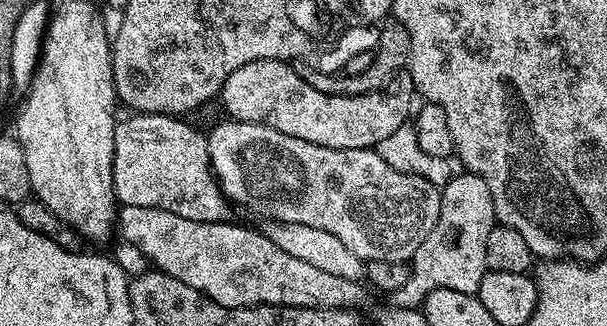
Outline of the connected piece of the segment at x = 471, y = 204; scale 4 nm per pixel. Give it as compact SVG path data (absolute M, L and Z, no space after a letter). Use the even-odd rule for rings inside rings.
M461 170L451 175L440 189L440 194L439 218L435 226L431 226L431 234L427 234L419 250L415 250L407 282L403 282L398 292L392 293L391 304L394 308L420 309L430 294L444 288L475 294L483 282L487 271L487 234L491 234L494 224L498 223L491 190L487 190L487 182L483 182L483 178L479 178L474 172Z

